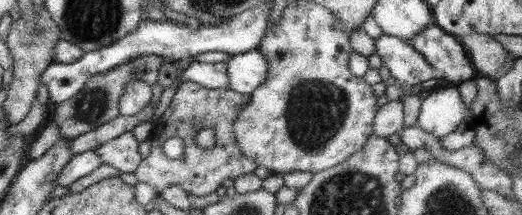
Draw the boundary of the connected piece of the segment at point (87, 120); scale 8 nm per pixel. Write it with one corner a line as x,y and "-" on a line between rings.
141,54
141,56
129,58
129,62
123,62
107,72
99,72
99,74
89,76
77,94
73,95
70,100
57,104
54,108
52,124
57,126
57,130
61,134
60,138
74,139
81,134
95,130
107,121
113,120
118,115
118,100
124,90
122,85
127,81
133,81
133,79
141,79
147,85
153,86
157,82
157,73
161,64
163,64
161,56

